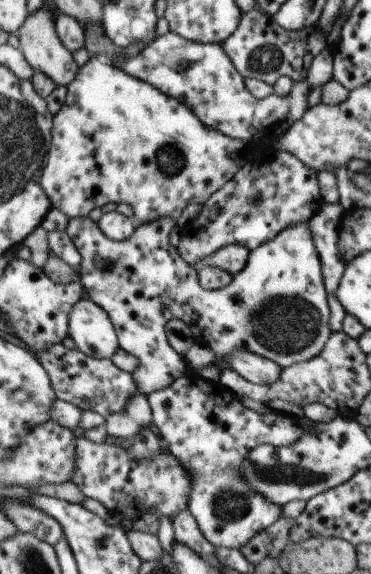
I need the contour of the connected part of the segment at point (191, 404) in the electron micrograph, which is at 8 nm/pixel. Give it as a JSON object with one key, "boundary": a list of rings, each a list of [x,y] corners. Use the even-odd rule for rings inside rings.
{"boundary":[[[195,372],[182,376],[181,378],[177,378],[177,380],[165,388],[165,390],[158,390],[149,393],[147,395],[147,400],[152,410],[152,423],[155,424],[155,428],[159,430],[159,436],[167,442],[168,452],[171,452],[171,454],[179,460],[179,464],[181,464],[181,466],[185,468],[185,472],[189,472],[189,476],[191,476],[191,492],[189,492],[187,509],[192,513],[193,518],[195,518],[199,526],[199,530],[203,532],[203,536],[205,536],[213,546],[228,549],[243,548],[245,544],[247,544],[258,532],[265,530],[265,528],[271,526],[271,524],[281,517],[282,506],[273,504],[271,500],[265,500],[265,496],[261,496],[261,494],[257,494],[249,488],[249,484],[245,482],[245,476],[241,474],[241,464],[243,464],[245,458],[249,456],[249,452],[251,452],[251,450],[256,446],[261,444],[273,444],[273,446],[277,446],[277,448],[279,448],[279,446],[283,448],[285,446],[289,446],[289,444],[295,444],[295,442],[297,442],[305,432],[317,432],[317,430],[313,430],[312,420],[309,420],[307,417],[297,418],[296,416],[289,416],[286,413],[280,413],[274,409],[271,409],[271,412],[267,412],[267,414],[257,413],[256,411],[245,407],[237,394],[235,394],[233,390],[229,390],[229,388],[221,384],[220,381],[210,381],[201,378]]]}

